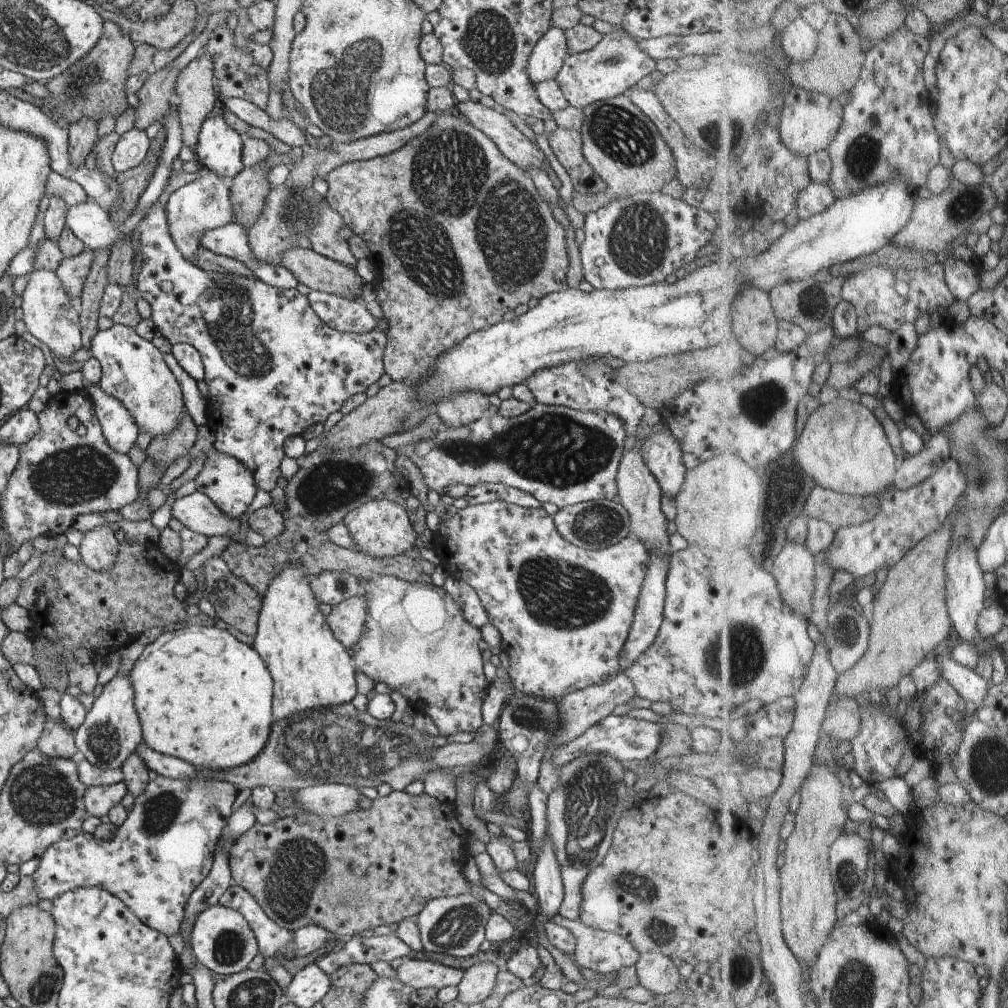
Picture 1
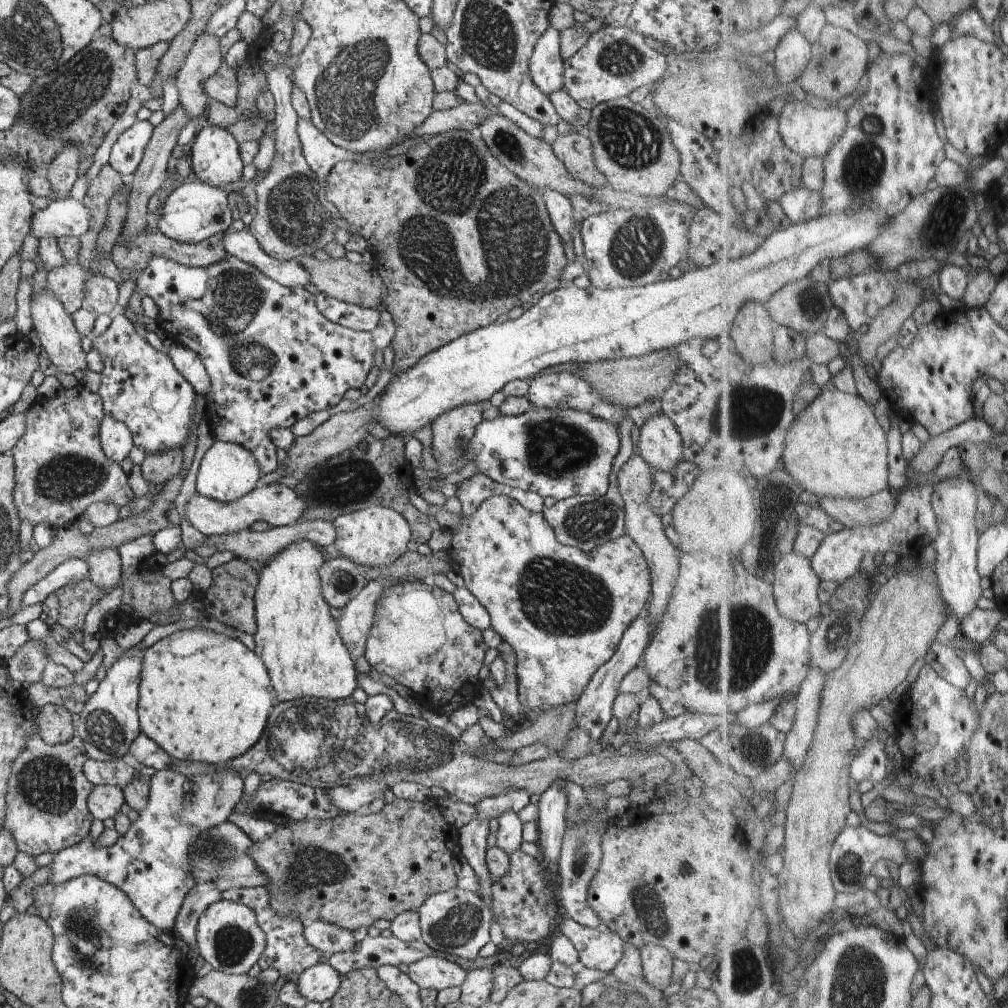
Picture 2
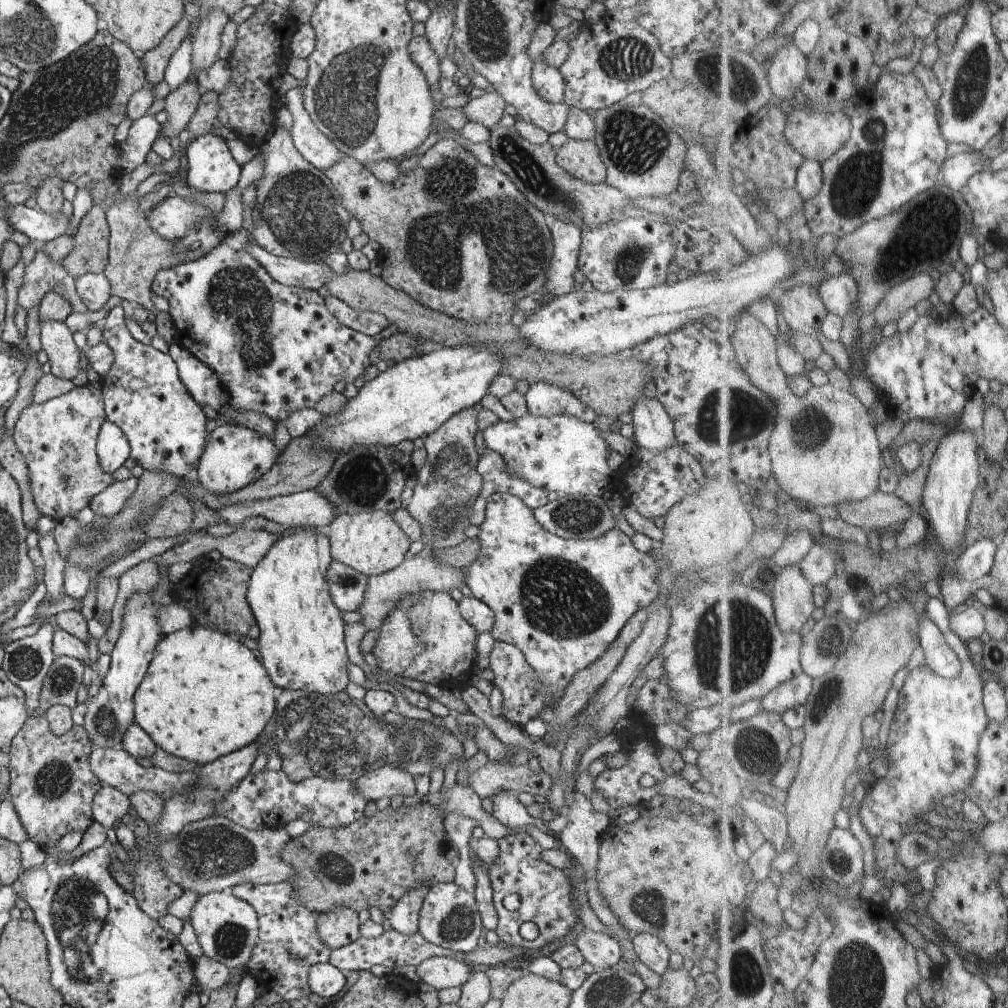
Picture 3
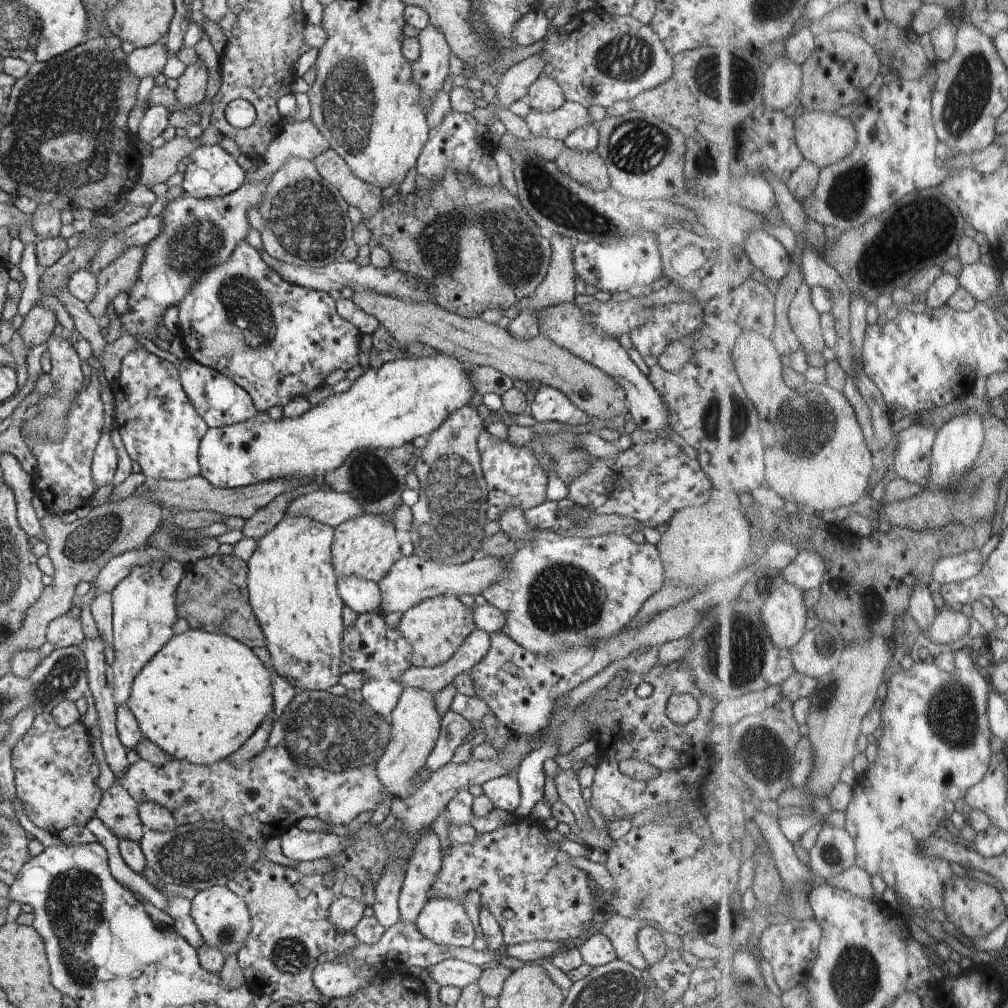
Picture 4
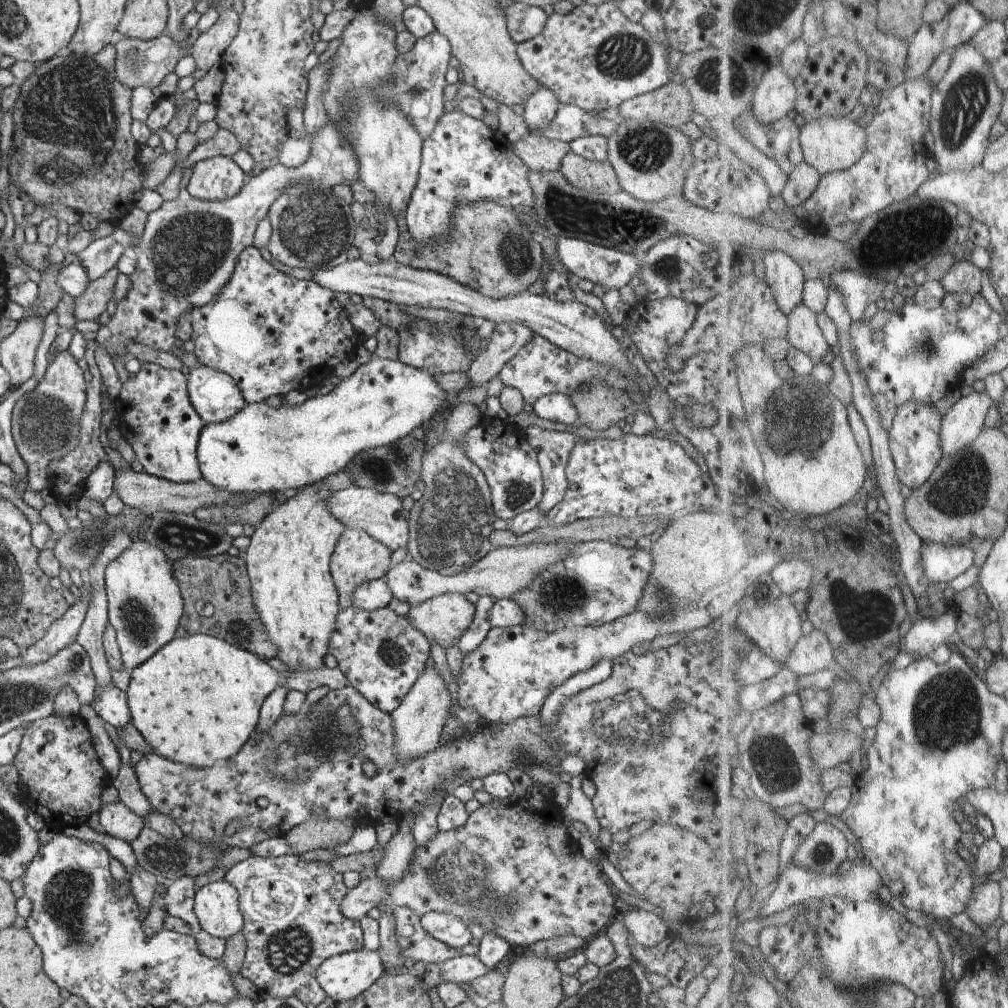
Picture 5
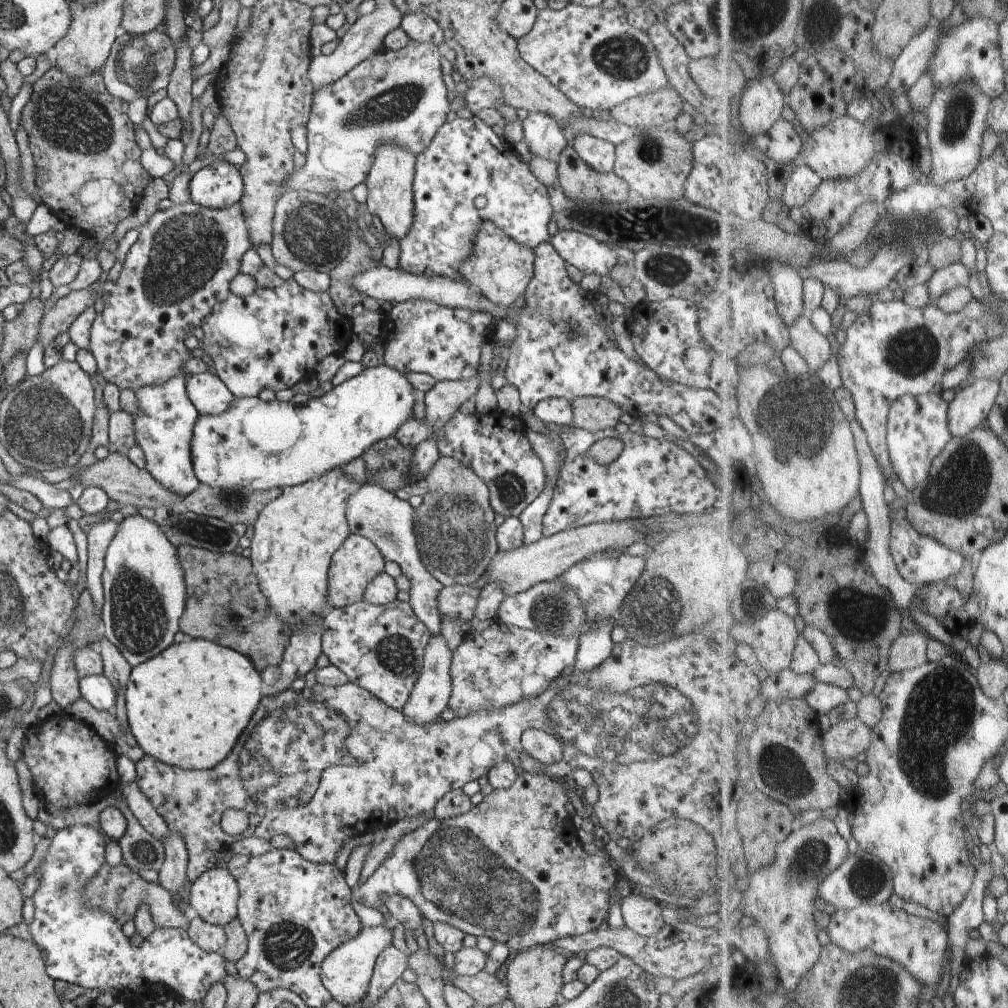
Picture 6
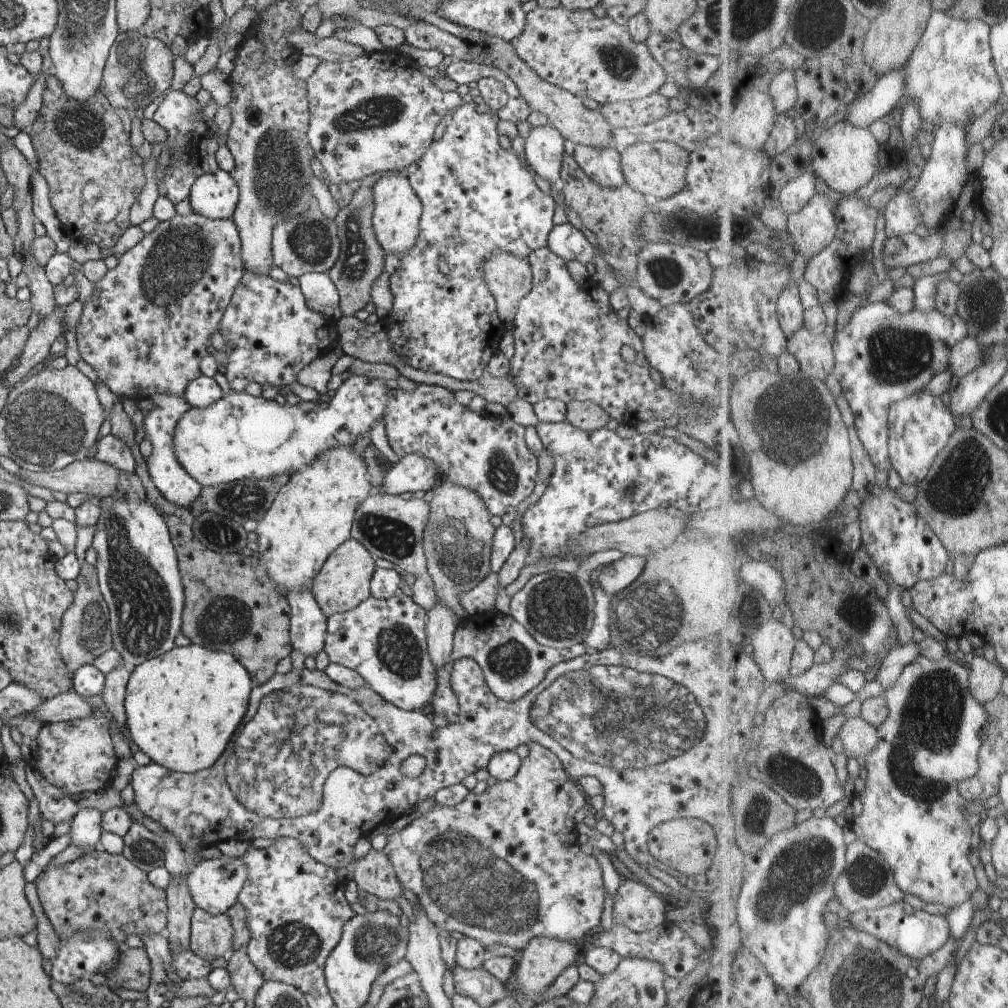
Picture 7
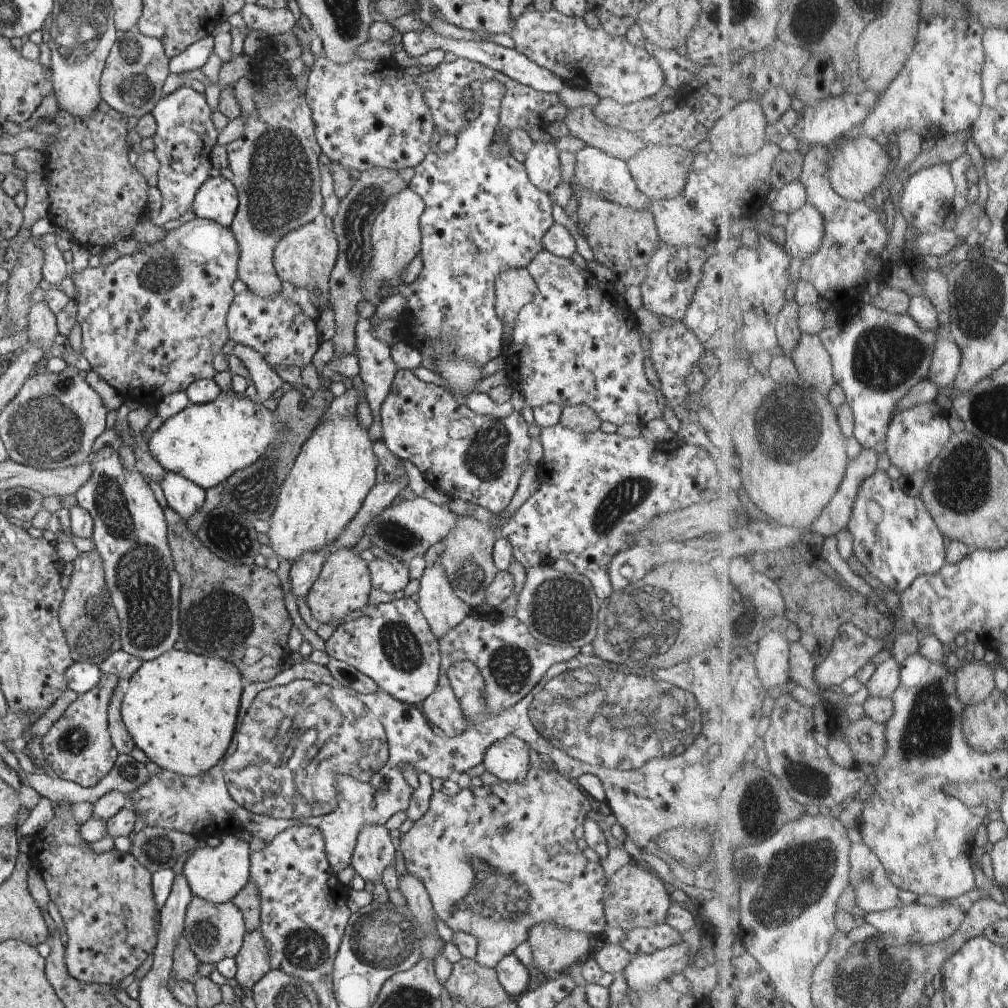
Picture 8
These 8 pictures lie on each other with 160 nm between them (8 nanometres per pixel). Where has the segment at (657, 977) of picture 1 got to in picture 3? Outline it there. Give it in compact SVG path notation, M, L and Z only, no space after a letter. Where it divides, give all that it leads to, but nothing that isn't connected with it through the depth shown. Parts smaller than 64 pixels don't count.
M652 933L634 934L632 942L638 959L661 976L669 966L670 948L667 944Z

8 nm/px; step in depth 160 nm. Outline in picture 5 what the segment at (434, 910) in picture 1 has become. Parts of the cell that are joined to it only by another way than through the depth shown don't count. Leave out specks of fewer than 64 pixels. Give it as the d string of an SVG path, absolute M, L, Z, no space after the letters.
M431 911L420 917L422 928L426 930L436 940L444 942L447 946L460 949L472 940L472 934L460 917L450 916L448 912Z

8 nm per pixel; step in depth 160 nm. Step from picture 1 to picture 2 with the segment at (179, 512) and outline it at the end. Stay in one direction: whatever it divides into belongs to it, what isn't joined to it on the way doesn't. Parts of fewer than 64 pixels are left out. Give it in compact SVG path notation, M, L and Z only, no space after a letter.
M272 483L263 487L255 488L252 492L245 494L242 498L230 502L196 496L188 502L185 513L190 524L203 535L221 535L233 533L242 529L250 529L250 525L256 520L266 520L272 527L281 527L294 524L302 518L306 511L305 500L298 493L287 486Z

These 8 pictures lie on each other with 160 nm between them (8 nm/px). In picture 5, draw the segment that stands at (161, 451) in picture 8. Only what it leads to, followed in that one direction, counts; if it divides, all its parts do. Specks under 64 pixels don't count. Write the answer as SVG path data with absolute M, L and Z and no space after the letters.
M374 357L369 364L360 365L358 370L348 378L338 384L330 394L326 396L311 397L298 406L282 405L280 408L272 408L265 402L257 404L247 404L235 416L229 420L220 423L209 423L202 428L198 445L197 445L197 460L201 471L201 476L206 483L211 486L217 487L230 493L272 493L276 494L280 491L287 489L304 488L310 485L315 485L317 482L328 478L340 471L345 471L347 465L360 453L369 449L390 446L398 440L406 436L412 435L412 432L420 427L428 425L447 404L447 401L452 402L452 395L447 394L435 382L430 372L421 370L420 368L413 368L407 366L401 361L383 360Z

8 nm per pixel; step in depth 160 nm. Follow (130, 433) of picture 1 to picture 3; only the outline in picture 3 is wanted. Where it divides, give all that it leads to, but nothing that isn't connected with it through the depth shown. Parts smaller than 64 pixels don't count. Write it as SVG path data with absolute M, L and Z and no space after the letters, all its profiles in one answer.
M108 420L100 427L95 451L102 470L110 474L124 466L124 462L130 457L128 439L117 424Z

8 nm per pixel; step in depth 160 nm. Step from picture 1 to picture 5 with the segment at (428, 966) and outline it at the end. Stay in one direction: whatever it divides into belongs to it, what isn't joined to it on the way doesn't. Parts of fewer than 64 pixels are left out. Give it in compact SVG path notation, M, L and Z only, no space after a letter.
M458 955L440 964L440 970L444 981L456 984L472 983L476 978L484 976L489 971L477 955Z

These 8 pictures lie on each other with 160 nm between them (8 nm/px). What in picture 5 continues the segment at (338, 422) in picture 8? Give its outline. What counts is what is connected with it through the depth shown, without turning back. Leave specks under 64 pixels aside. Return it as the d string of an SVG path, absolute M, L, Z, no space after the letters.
M316 485L302 488L255 526L247 549L252 604L268 638L278 648L277 658L290 671L325 667L324 656L340 612L330 562L345 527L328 512L326 500L331 494Z

